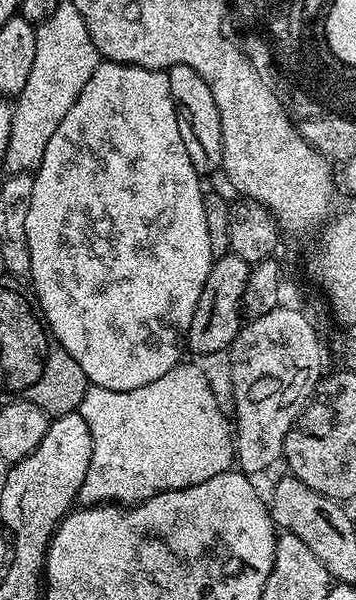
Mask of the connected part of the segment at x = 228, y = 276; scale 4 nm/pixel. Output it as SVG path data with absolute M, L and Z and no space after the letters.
M227 252L223 257L214 258L211 262L209 279L205 279L205 287L201 287L201 299L197 299L197 311L193 311L193 323L189 323L189 331L185 338L188 350L195 353L219 353L230 350L239 334L243 312L243 296L245 283L249 283L251 266L241 255Z

